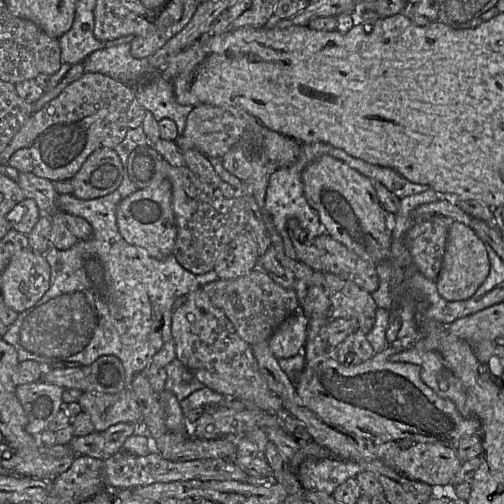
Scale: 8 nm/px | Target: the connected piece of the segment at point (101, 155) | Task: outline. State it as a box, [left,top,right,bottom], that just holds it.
[71,148,124,200]

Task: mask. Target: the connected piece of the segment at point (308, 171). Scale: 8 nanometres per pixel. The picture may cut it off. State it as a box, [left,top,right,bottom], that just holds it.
[302,155,390,265]

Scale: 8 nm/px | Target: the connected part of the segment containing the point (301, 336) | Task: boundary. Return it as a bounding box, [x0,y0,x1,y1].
[268,310,308,360]

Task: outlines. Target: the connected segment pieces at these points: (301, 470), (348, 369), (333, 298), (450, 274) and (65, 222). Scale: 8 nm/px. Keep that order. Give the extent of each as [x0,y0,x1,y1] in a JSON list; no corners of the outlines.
[[295,458,364,495],[295,338,481,446],[324,272,377,334],[436,221,490,301],[50,211,93,250]]

